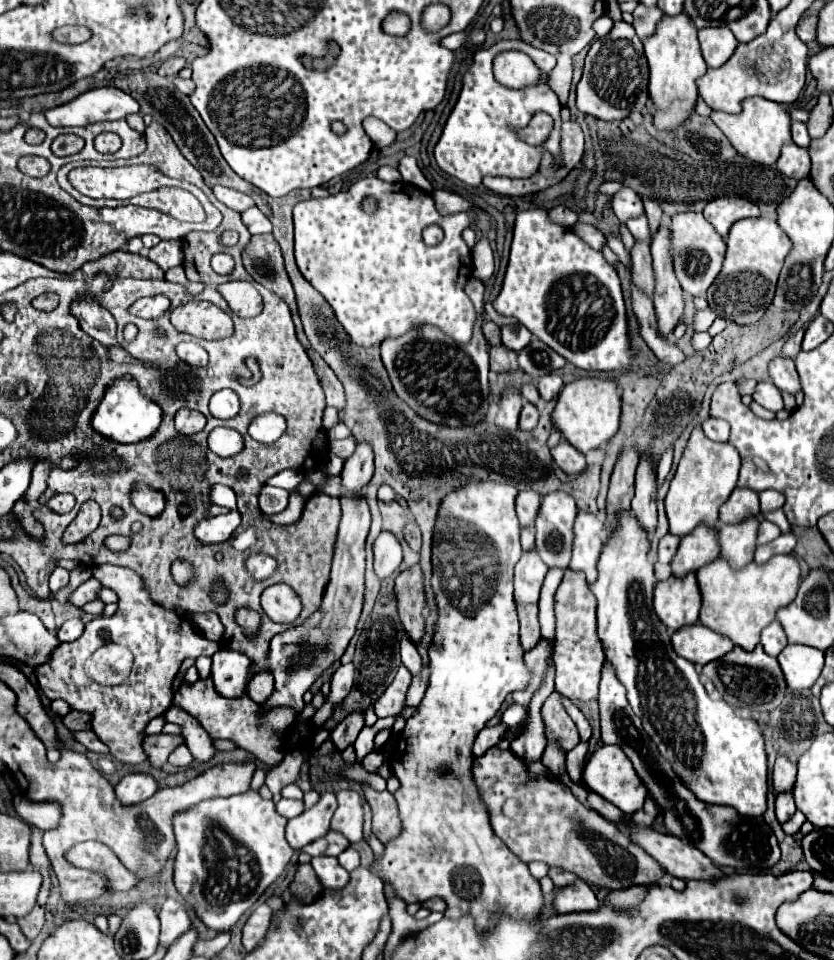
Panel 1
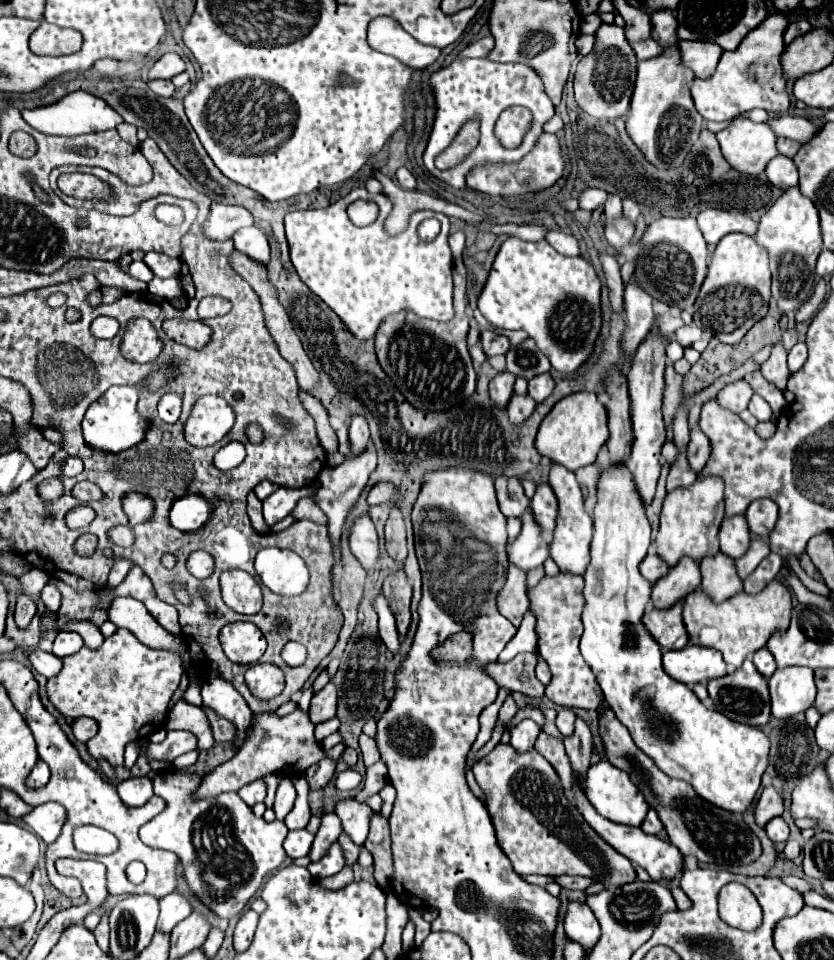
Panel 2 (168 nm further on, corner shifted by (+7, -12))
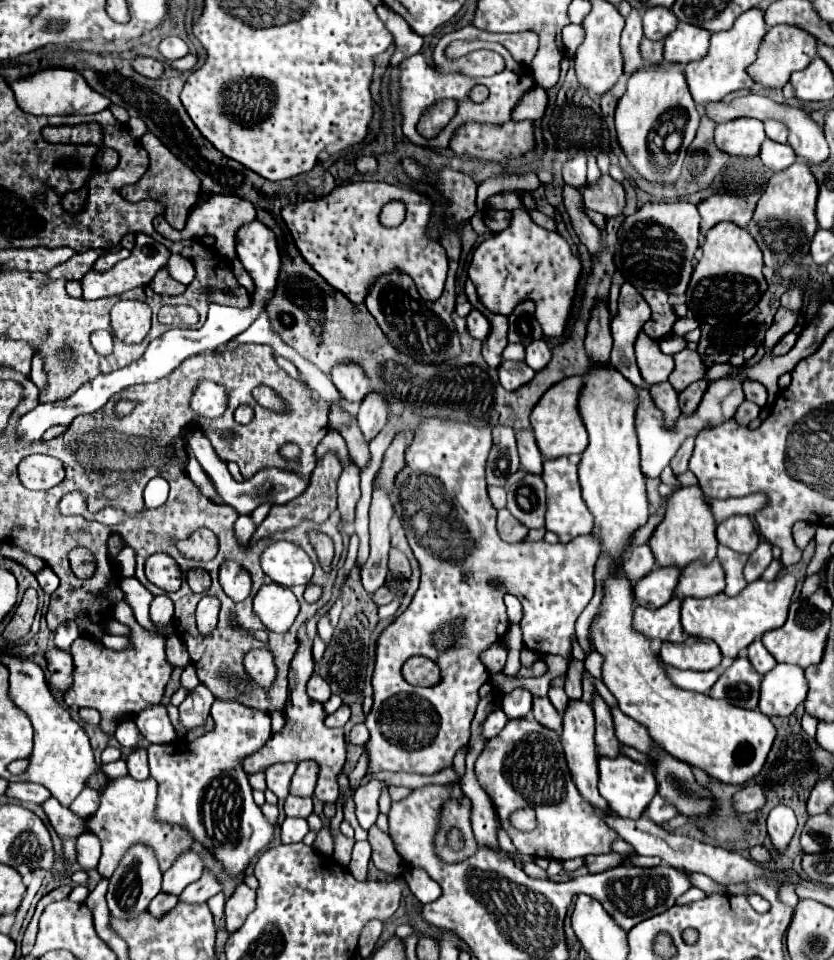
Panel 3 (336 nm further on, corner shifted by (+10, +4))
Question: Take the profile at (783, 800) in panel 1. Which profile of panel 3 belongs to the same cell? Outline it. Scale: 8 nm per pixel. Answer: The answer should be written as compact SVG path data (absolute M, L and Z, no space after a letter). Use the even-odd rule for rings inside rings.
M777 806L771 810L767 818L767 830L777 850L787 848L791 836L795 834L795 828L797 828L797 818L789 806Z

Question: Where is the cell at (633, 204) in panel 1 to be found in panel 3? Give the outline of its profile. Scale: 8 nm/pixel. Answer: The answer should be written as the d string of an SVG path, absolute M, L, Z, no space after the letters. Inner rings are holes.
M577 154L569 162L565 162L565 166L563 166L565 184L581 190L587 184L585 182L585 176L587 176L587 160L585 160L585 154Z

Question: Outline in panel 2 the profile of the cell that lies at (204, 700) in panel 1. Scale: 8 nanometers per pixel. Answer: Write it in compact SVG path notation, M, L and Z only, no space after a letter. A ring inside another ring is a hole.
M204 708L204 712L208 714L208 720L212 724L212 732L214 732L214 740L216 742L230 742L234 740L234 734L236 734L236 728L234 724L230 724L228 720L222 720L220 716L216 716L212 710Z

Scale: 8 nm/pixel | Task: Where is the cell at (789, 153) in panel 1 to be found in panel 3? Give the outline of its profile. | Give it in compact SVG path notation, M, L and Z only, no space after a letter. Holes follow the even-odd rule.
M765 140L765 144L761 146L759 158L773 172L781 172L797 160L797 156L795 156L795 152L789 144L779 144L779 142L773 142L773 140Z

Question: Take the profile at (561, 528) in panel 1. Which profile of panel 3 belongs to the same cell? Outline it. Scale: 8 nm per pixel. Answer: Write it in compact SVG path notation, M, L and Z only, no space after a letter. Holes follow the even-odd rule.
M521 432L517 436L517 448L519 448L519 458L521 458L521 468L531 474L541 474L543 472L543 456L535 444L533 432Z

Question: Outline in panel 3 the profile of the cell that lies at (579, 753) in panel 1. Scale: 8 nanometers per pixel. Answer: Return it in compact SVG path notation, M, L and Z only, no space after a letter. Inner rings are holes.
M573 660L569 664L567 676L565 676L565 692L569 700L579 700L581 698L581 672L583 672L583 662Z

